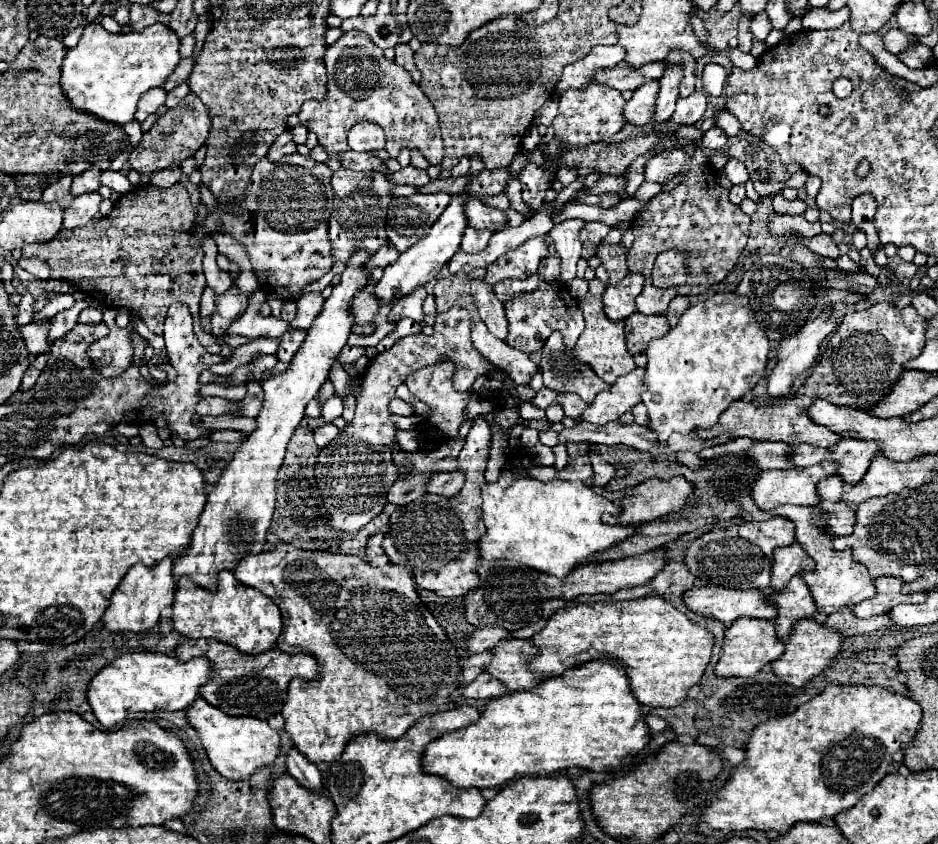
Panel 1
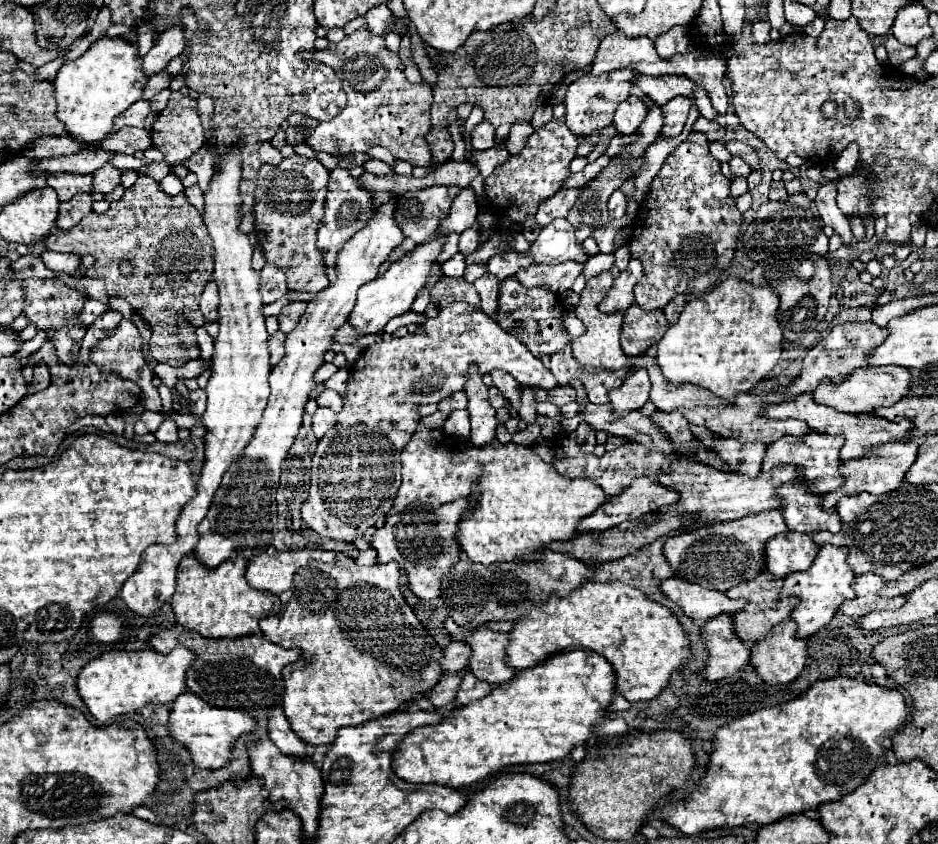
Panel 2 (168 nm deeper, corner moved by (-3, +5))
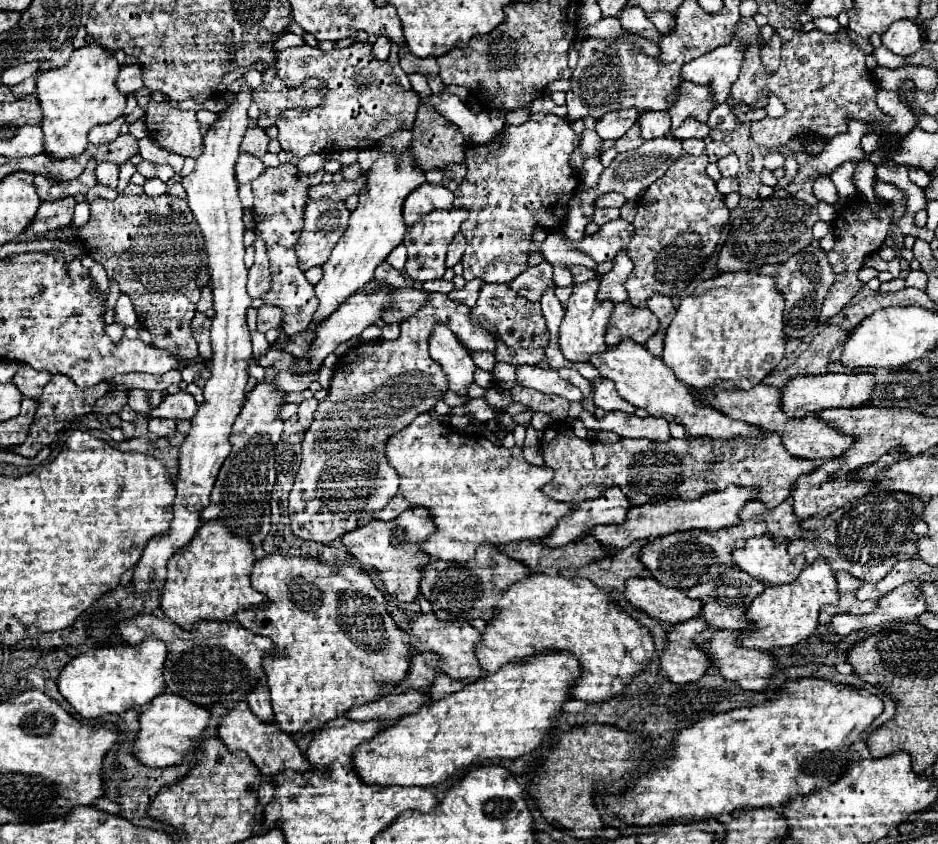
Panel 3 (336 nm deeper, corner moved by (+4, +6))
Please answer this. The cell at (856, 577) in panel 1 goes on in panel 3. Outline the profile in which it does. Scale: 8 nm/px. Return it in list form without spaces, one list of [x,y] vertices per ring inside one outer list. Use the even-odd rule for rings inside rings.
[[[818,559],[816,563],[808,565],[800,577],[792,583],[780,585],[780,587],[766,587],[750,605],[744,619],[750,623],[752,631],[748,635],[740,635],[736,643],[748,649],[760,649],[770,651],[774,647],[790,647],[812,635],[812,631],[818,625],[818,613],[822,605],[836,605],[838,603],[838,591],[836,591],[836,579],[828,563],[824,559]]]

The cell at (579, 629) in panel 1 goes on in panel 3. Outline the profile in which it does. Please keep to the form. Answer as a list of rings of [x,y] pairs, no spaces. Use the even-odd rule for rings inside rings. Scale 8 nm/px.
[[[532,573],[514,583],[504,595],[500,595],[496,611],[498,615],[486,623],[482,639],[476,645],[476,659],[480,667],[484,667],[484,671],[488,673],[494,673],[496,669],[502,667],[502,661],[510,663],[514,659],[522,659],[524,655],[542,651],[570,651],[578,659],[582,669],[580,681],[576,681],[576,685],[570,691],[572,699],[588,703],[612,699],[614,695],[624,691],[626,683],[636,673],[640,673],[654,655],[654,643],[650,633],[632,617],[628,617],[618,605],[610,603],[604,591],[592,587],[592,583],[588,583],[588,579],[582,577],[554,577]]]

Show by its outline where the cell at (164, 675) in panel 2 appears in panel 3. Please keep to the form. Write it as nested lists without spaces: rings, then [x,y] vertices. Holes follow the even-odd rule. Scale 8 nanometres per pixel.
[[[144,637],[138,647],[98,647],[74,657],[58,677],[58,691],[62,697],[86,719],[100,717],[104,713],[122,713],[150,703],[164,691],[162,665],[168,651],[156,637]]]

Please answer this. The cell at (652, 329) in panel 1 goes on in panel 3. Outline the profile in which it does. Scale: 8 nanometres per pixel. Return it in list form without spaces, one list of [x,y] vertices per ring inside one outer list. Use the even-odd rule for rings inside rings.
[[[618,303],[612,311],[606,329],[606,345],[614,347],[622,339],[632,339],[644,345],[656,331],[658,331],[658,319],[646,307]]]

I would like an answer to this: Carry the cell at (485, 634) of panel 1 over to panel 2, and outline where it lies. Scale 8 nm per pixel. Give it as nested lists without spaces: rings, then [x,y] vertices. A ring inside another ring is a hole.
[[[453,640],[453,642],[445,648],[443,670],[447,670],[447,672],[457,672],[459,668],[465,668],[469,656],[471,656],[471,646],[469,646],[467,642]]]

